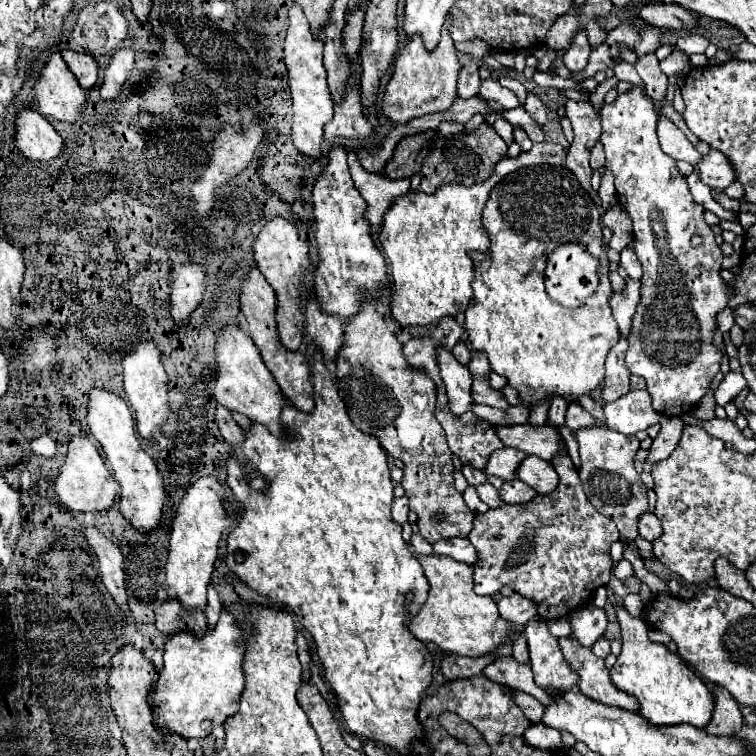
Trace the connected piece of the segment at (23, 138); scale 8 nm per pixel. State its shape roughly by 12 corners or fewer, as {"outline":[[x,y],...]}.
{"outline":[[32,107],[14,119],[14,147],[50,161],[64,147],[48,119]]}

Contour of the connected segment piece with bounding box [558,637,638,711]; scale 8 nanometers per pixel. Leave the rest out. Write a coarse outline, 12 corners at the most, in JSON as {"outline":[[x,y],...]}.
{"outline":[[560,637],[566,663],[588,697],[638,711],[638,701],[614,689],[604,659]]}

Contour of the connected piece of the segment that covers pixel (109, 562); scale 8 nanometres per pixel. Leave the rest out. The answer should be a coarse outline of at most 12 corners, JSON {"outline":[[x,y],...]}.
{"outline":[[94,525],[82,535],[94,549],[106,589],[126,609],[120,549]]}

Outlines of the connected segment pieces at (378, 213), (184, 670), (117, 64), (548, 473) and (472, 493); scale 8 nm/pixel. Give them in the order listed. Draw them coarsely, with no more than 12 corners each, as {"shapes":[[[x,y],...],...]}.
{"shapes":[[[346,151],[352,181],[368,205],[364,217],[380,227],[382,215],[410,179],[392,181],[360,167]],[[244,631],[170,637],[148,695],[164,735],[204,739],[236,713]],[[132,47],[118,49],[104,69],[102,99],[120,95],[134,67]],[[540,457],[520,461],[516,477],[540,495],[558,485],[556,471]],[[472,485],[464,491],[464,501],[474,513],[485,513],[489,509],[480,501]]]}

